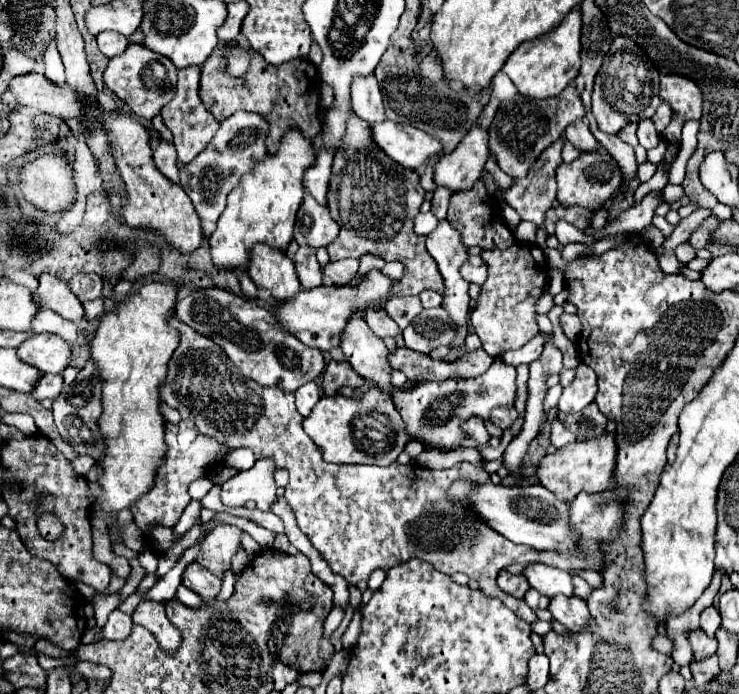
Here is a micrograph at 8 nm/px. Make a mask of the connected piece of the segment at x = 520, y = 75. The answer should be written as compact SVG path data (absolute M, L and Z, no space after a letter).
M573 8L553 32L547 32L531 42L523 42L505 62L503 72L513 80L517 90L531 98L557 96L569 86L581 68L581 12Z

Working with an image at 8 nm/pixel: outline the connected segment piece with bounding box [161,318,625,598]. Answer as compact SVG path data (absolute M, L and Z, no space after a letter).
M171 318L171 322L181 332L181 344L175 350L165 386L161 388L163 402L175 410L179 410L181 418L189 418L197 424L197 428L207 434L215 436L219 442L227 444L229 448L249 448L253 450L255 458L271 458L275 462L275 468L289 470L289 484L285 486L285 500L291 506L299 530L311 540L311 544L327 556L327 564L333 572L341 574L349 584L359 584L369 578L369 574L377 568L391 570L399 566L401 562L407 562L411 558L419 558L429 562L435 570L451 576L455 572L463 572L469 578L475 578L479 582L479 590L489 596L501 596L499 586L495 584L495 578L499 570L503 570L509 564L515 562L541 562L547 566L555 566L559 570L591 569L601 570L605 566L603 552L599 548L599 540L615 540L615 536L621 530L621 516L623 516L623 498L625 488L621 490L605 490L595 496L577 496L575 502L571 502L569 508L569 528L577 542L577 552L539 552L535 548L519 546L507 540L505 536L499 536L491 532L491 528L483 526L483 522L475 520L475 516L467 514L461 504L451 504L447 500L447 488L453 480L459 476L471 478L475 482L487 482L489 474L473 466L469 462L461 462L449 470L429 470L419 468L413 464L399 464L393 462L387 468L375 468L375 466L361 466L361 464L327 464L323 460L323 454L319 448L315 448L313 440L305 434L301 422L303 416L299 416L293 394L285 394L279 388L263 388L255 380L245 378L239 368L229 360L229 356L223 352L219 344L215 344L211 338L195 332L187 324L181 324L179 320Z

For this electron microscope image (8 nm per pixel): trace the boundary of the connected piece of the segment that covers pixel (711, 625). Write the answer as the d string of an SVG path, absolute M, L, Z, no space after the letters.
M709 606L701 612L701 628L707 632L707 636L715 636L715 630L721 626L721 616L715 606Z

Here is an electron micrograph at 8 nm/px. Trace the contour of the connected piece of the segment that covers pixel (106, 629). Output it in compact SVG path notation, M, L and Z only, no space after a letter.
M117 608L117 610L113 610L109 614L107 624L103 626L103 638L109 638L109 640L125 640L129 636L129 632L131 632L131 626L133 626L131 616L123 614Z

